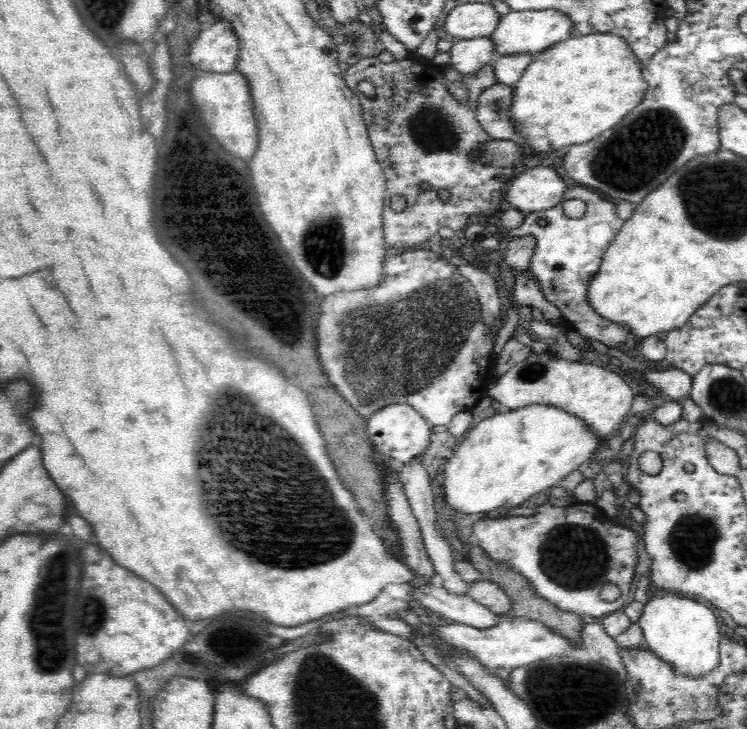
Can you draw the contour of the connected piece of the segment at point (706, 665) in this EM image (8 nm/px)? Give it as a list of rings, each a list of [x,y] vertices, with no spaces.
[[[664,594],[652,597],[642,606],[641,617],[637,620],[644,635],[646,649],[658,655],[674,667],[675,671],[688,677],[696,678],[706,676],[714,670],[720,662],[719,644],[722,639],[718,617],[714,614],[714,608],[693,596],[682,594]]]

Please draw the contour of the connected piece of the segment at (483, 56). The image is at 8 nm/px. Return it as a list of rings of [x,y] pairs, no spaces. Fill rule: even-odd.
[[[490,37],[458,39],[449,53],[450,64],[462,74],[478,72],[482,66],[492,64],[498,57],[494,52],[494,41]]]

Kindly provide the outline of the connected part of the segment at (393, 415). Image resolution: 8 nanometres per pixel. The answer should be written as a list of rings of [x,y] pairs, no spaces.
[[[394,403],[377,410],[367,419],[367,439],[375,450],[384,453],[392,461],[400,461],[406,464],[416,457],[422,456],[431,444],[431,425],[422,414],[418,413],[408,403]]]

